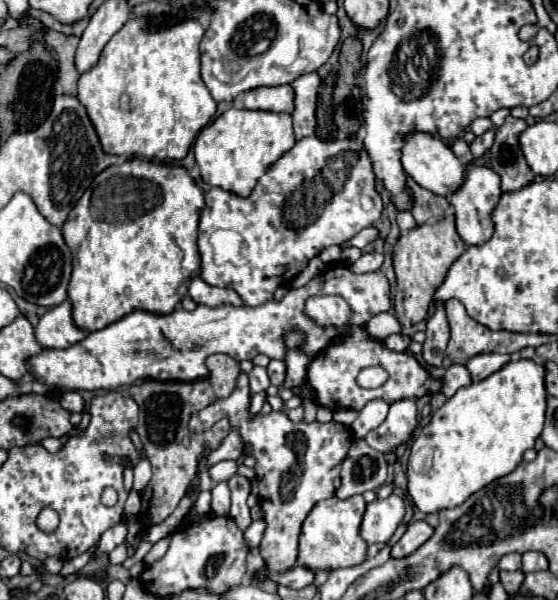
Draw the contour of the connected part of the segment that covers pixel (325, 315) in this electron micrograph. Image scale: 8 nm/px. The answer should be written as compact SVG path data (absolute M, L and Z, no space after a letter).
M316 296L306 302L306 314L312 316L320 326L346 324L350 318L350 306L344 298L336 296Z

